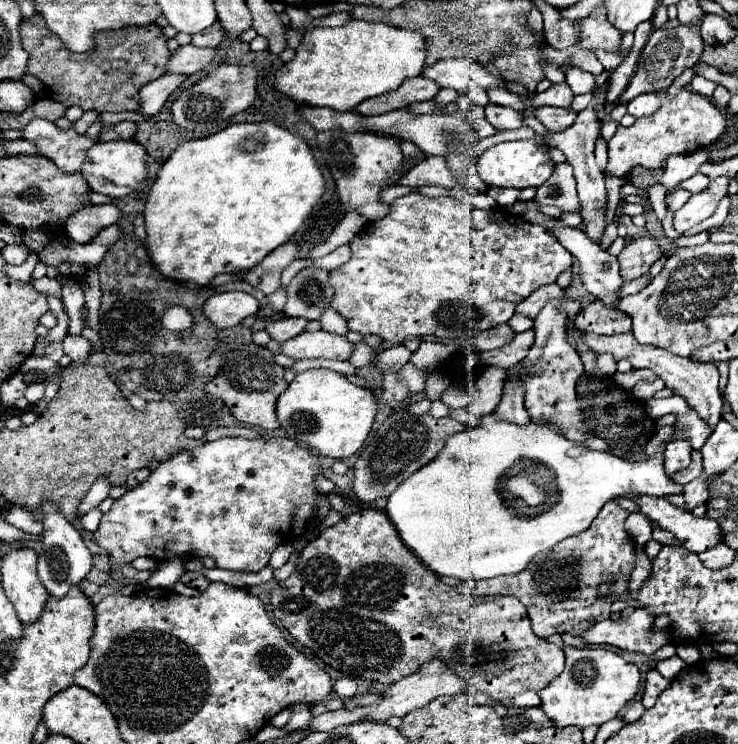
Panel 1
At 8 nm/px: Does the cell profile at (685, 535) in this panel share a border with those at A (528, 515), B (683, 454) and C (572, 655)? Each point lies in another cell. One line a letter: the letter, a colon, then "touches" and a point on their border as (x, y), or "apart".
A: touches (643, 493)
B: apart
C: apart

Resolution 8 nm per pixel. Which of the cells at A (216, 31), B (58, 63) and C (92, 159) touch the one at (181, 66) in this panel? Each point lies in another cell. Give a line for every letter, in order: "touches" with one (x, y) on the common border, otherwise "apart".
A: touches (203, 46)
B: touches (167, 62)
C: apart

